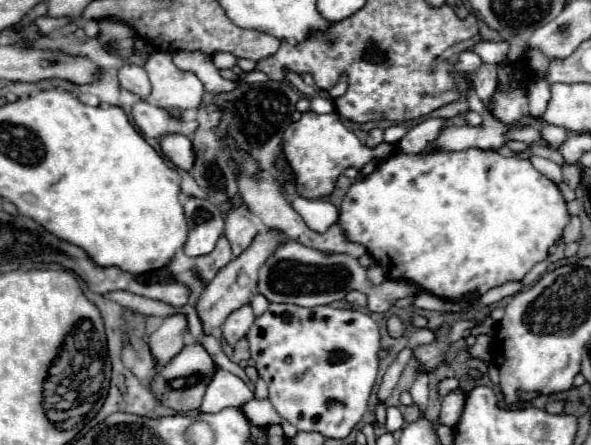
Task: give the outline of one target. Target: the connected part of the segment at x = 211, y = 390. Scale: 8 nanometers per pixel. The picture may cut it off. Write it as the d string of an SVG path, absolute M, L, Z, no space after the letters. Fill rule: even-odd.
M217 369L217 373L203 397L201 411L217 413L225 407L235 407L241 411L241 407L251 399L253 399L253 391L249 389L249 385L243 379L239 379L237 375L225 371L225 369Z

